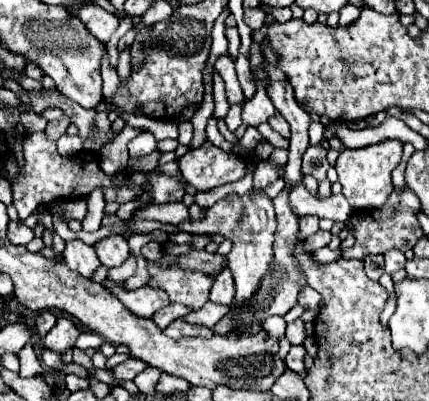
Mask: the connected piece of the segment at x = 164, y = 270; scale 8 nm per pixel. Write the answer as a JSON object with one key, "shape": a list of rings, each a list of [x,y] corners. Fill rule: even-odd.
{"shape":[[[148,261],[150,281],[148,287],[164,289],[170,295],[172,303],[188,305],[192,311],[200,309],[210,295],[214,285],[214,277],[208,273],[196,273],[182,269],[182,265],[158,265],[156,261]]]}

